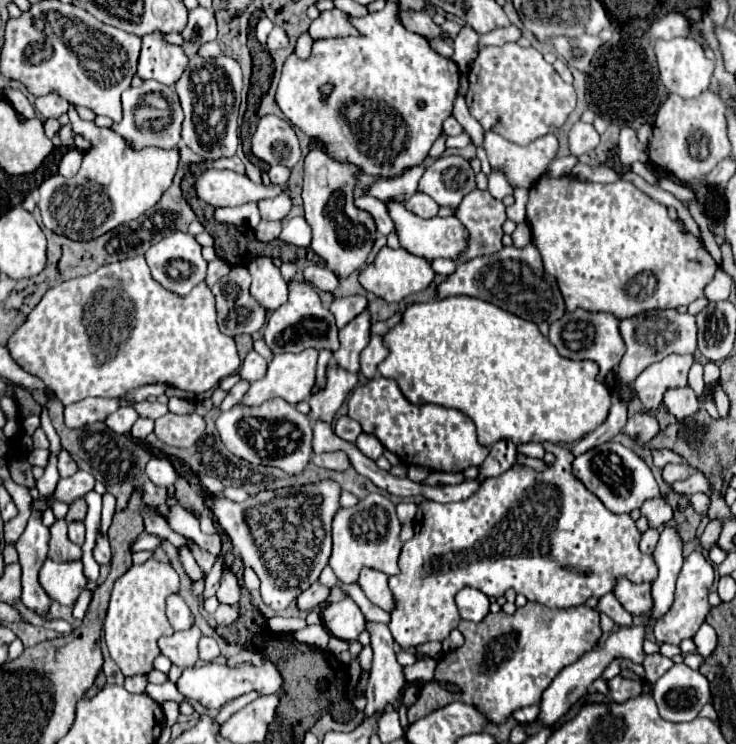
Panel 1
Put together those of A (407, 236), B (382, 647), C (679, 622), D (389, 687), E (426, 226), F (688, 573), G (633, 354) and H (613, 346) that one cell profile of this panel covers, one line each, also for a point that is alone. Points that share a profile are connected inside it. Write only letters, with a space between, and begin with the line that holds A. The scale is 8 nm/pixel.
A E
B D
C F
G
H

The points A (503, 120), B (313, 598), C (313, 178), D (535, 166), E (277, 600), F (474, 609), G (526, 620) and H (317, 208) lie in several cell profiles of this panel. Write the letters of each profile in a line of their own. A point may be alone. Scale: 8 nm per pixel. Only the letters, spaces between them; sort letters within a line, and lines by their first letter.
A
B
C H
D
E
F
G

